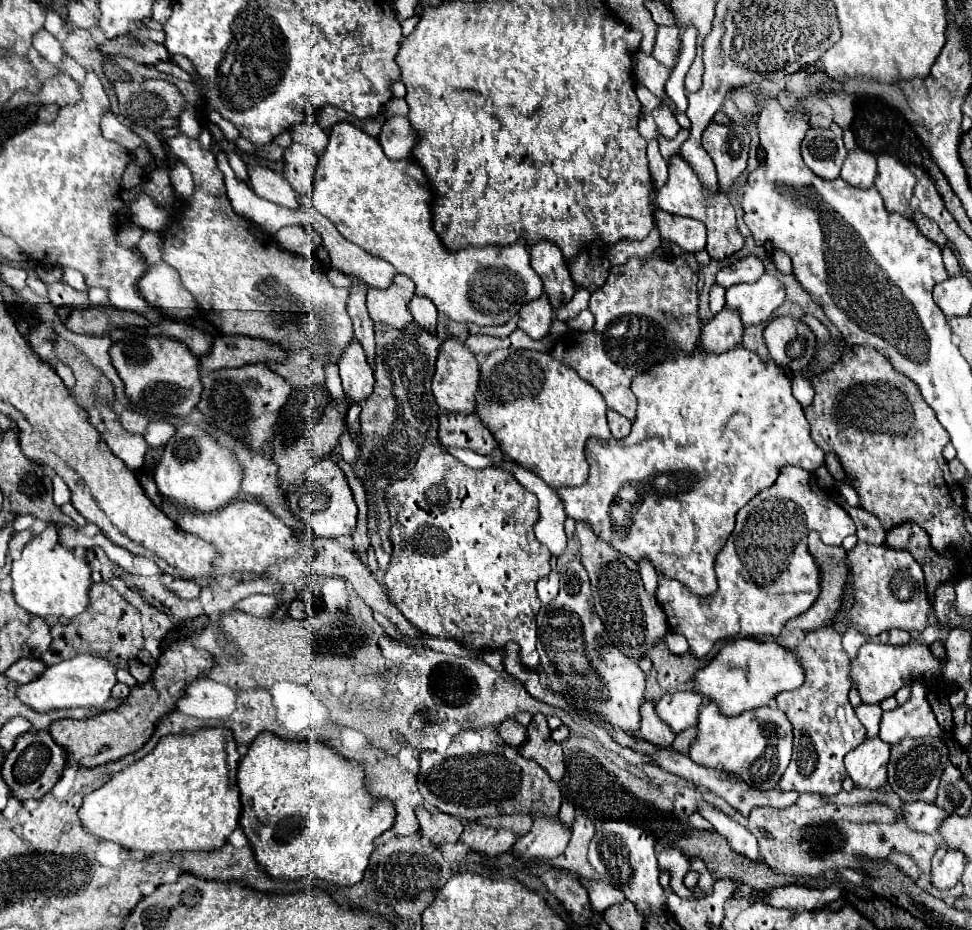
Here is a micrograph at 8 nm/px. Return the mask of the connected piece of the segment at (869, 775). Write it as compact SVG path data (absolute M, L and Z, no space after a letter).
M880 737L866 739L860 747L856 747L848 757L844 759L848 777L854 781L860 789L878 791L886 785L886 771L888 771L888 759L890 759L890 747L880 741Z

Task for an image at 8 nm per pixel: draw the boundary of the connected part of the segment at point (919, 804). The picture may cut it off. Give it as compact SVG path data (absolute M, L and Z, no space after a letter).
M916 801L916 803L904 803L900 807L902 811L902 821L918 833L936 833L940 821L946 817L944 809L938 809L934 803L924 803L924 801Z

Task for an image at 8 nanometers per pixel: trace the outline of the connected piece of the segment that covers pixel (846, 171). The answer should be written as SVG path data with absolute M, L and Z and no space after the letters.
M862 149L848 153L840 177L852 187L870 189L876 179L876 157L872 157L872 153L864 153Z

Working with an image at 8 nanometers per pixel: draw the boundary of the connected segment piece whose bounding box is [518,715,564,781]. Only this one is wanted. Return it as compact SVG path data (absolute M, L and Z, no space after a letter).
M536 715L526 729L526 739L518 753L526 759L536 759L554 781L564 777L564 755L562 747L550 739L550 729L544 715Z

